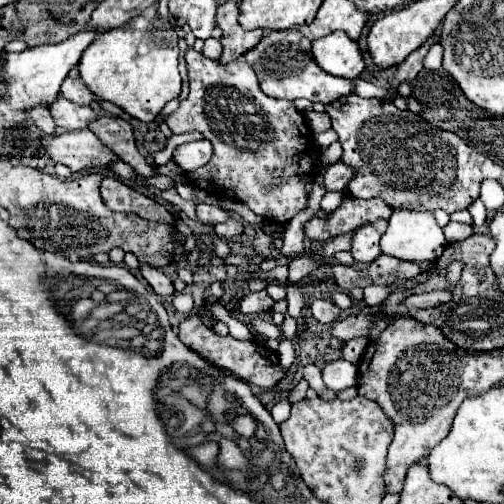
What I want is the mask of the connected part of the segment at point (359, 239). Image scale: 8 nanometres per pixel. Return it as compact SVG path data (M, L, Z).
M374 220L364 224L352 232L352 248L350 254L356 262L372 262L380 254L380 236L384 234L388 220Z

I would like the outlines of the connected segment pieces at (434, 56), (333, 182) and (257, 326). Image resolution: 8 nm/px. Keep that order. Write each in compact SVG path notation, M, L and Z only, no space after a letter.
M434 44L430 48L430 52L426 54L426 60L424 60L424 68L440 68L442 66L442 46L440 44Z
M336 162L336 164L328 166L328 170L324 174L324 186L326 186L328 192L330 190L342 192L342 190L348 188L348 182L350 182L352 176L354 176L354 170L350 166L346 166L342 162Z
M257 316L251 320L251 325L254 331L264 339L278 339L281 335L281 330L275 324L270 324L269 321Z

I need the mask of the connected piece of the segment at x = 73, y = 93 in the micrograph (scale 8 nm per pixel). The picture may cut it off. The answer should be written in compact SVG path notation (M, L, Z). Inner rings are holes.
M66 78L62 82L62 90L60 92L62 92L64 98L68 98L72 102L78 102L78 104L90 104L94 100L94 92L80 78L76 78L76 80Z

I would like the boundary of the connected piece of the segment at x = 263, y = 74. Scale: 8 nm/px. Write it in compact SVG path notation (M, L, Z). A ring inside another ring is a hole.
M296 28L268 30L264 38L250 52L244 54L244 60L254 68L262 92L272 98L286 98L286 100L306 98L310 102L330 104L336 98L348 96L352 92L350 80L336 78L320 70L320 66L312 58L312 42L306 36L302 36Z

